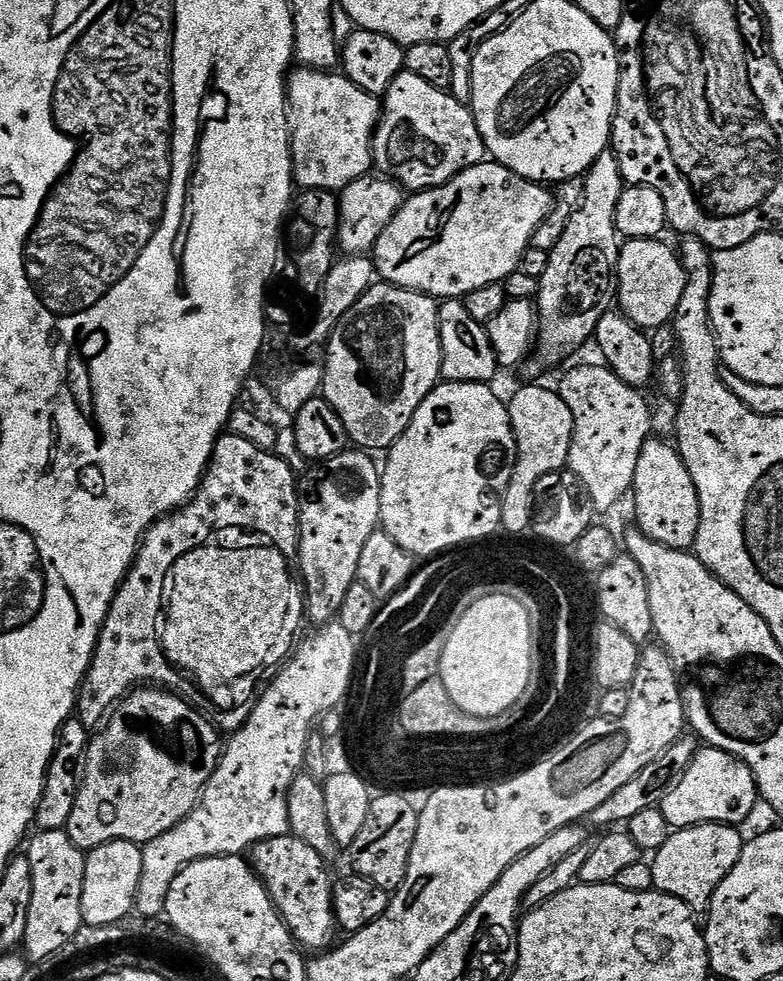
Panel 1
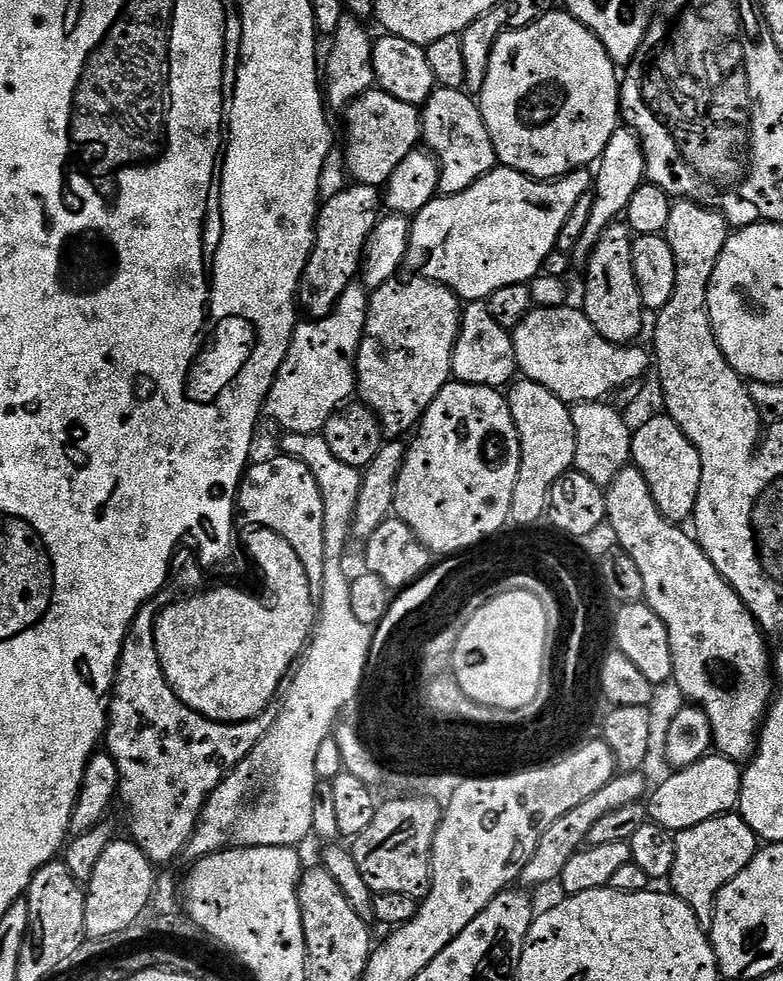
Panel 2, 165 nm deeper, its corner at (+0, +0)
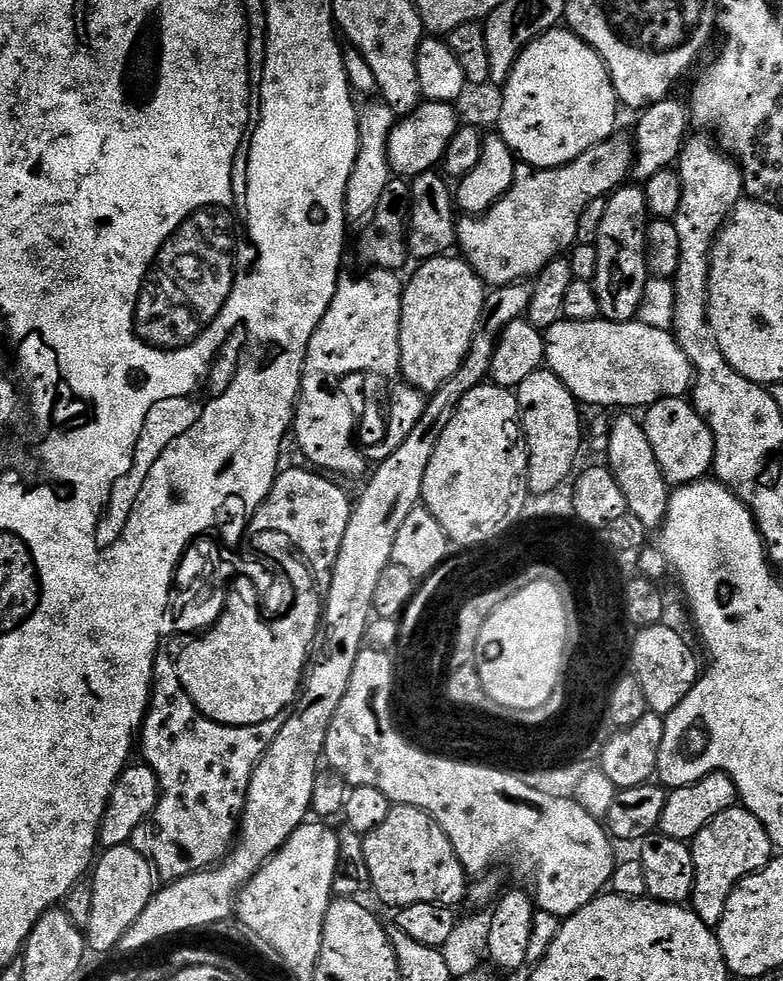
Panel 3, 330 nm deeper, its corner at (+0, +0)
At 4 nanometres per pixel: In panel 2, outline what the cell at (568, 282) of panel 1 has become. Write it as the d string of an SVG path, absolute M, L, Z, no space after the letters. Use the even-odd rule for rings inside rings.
M621 126L616 129L610 142L606 142L606 150L600 156L594 172L594 210L590 210L590 222L586 222L586 230L582 230L582 238L574 253L577 265L587 265L588 257L592 255L592 249L600 241L602 234L627 213L630 198L634 198L634 190L638 190L645 180L644 148L640 144L640 138L631 128Z

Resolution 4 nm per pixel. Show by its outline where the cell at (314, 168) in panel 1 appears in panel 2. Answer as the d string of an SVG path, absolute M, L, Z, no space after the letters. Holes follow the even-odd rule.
M373 90L353 100L348 119L348 172L357 184L387 185L396 167L422 140L422 112L417 105L398 102L390 94Z

